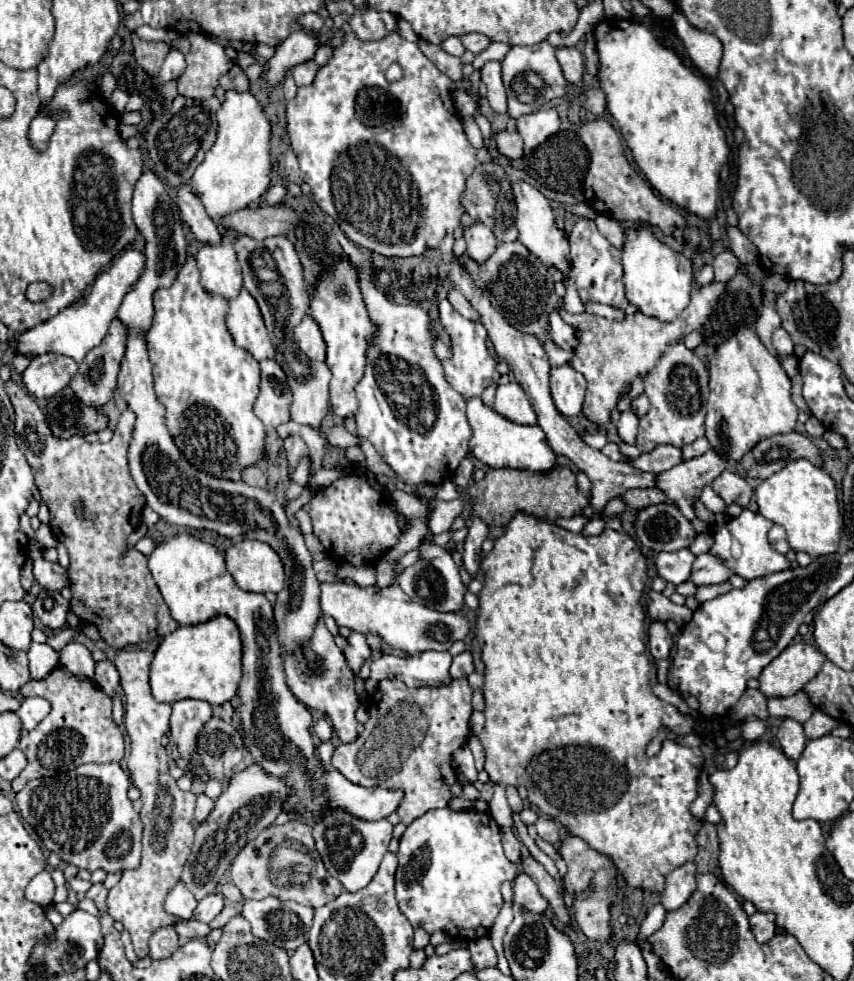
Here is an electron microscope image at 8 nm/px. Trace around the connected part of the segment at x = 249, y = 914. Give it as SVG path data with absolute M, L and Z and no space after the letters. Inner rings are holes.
M270 895L270 897L264 897L264 899L258 899L258 901L246 901L242 905L242 911L240 915L244 919L250 921L252 925L252 933L260 939L266 939L270 943L276 943L278 947L286 949L286 951L294 951L298 949L302 943L308 941L308 931L312 927L312 919L314 919L314 909L308 907L308 905L300 905L296 901L280 901L278 897Z

